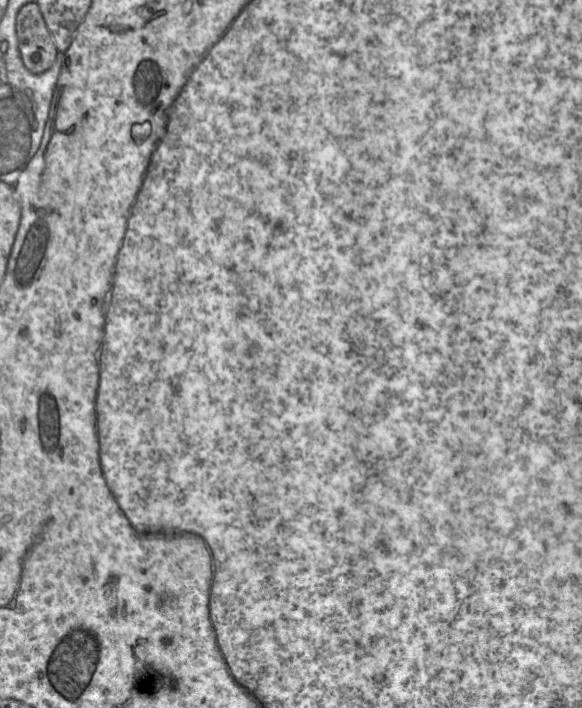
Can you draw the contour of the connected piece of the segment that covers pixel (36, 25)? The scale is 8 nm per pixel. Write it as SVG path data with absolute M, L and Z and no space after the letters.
M36 2L27 3L19 10L16 34L22 61L32 74L51 68L58 51Z

